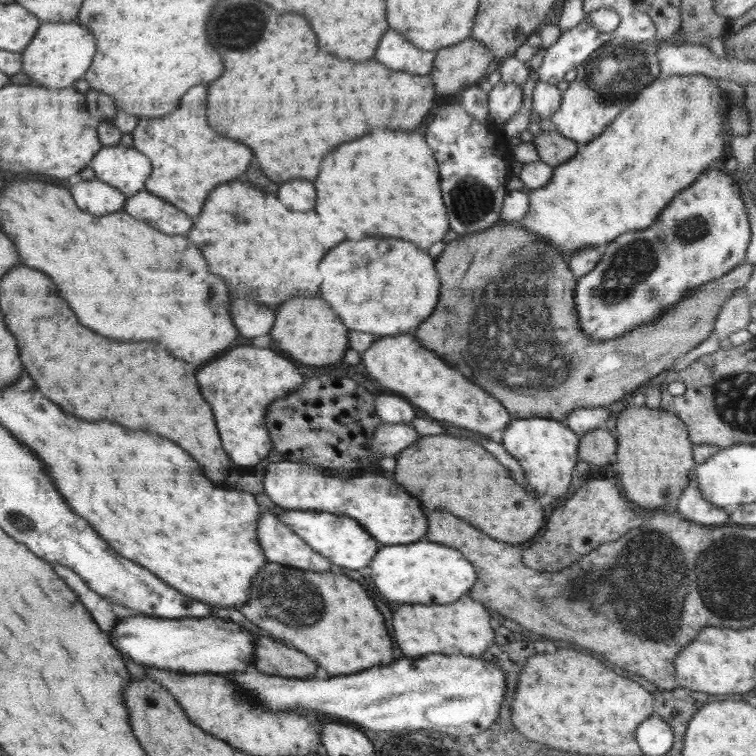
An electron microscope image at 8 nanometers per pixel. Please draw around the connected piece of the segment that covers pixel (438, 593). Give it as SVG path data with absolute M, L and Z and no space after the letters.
M422 538L408 544L381 545L370 563L376 588L394 602L450 604L478 580L474 566L456 550Z

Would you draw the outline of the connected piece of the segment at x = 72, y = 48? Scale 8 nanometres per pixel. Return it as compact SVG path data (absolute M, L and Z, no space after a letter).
M78 20L68 22L41 22L34 38L21 52L22 68L20 72L27 74L32 85L50 88L66 88L85 76L96 56L96 38L94 33L84 27Z

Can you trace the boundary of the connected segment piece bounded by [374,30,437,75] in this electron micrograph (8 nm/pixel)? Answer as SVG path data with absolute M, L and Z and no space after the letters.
M388 30L376 50L376 60L392 70L406 70L412 74L428 75L437 51L425 51L410 44L400 32Z

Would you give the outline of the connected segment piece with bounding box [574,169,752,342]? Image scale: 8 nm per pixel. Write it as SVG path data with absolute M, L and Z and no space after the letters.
M718 169L715 171L707 170L689 188L682 190L676 198L673 198L672 202L660 212L658 220L656 220L650 228L625 232L618 236L614 242L608 244L608 252L604 250L604 256L602 256L602 260L596 264L596 268L578 277L576 281L574 302L576 304L580 328L582 328L582 332L586 332L586 336L590 336L592 340L598 340L598 342L614 340L614 338L624 336L624 334L630 332L632 328L638 328L644 324L648 324L648 322L652 322L652 320L660 318L664 312L668 311L668 308L670 308L672 304L676 304L676 302L684 300L686 296L690 296L694 289L725 276L726 272L730 272L732 268L736 268L739 264L745 262L746 249L750 244L752 230L750 230L747 213L745 212L744 196L742 196L736 178L736 174L725 174Z

